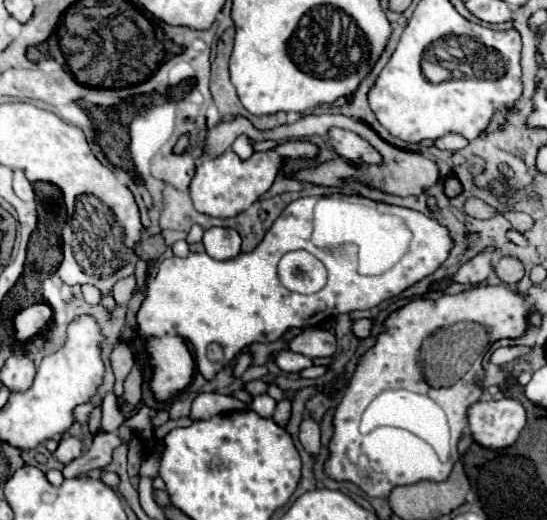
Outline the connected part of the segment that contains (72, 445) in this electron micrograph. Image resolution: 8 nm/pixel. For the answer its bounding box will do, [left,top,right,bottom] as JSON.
[53,435,83,465]

